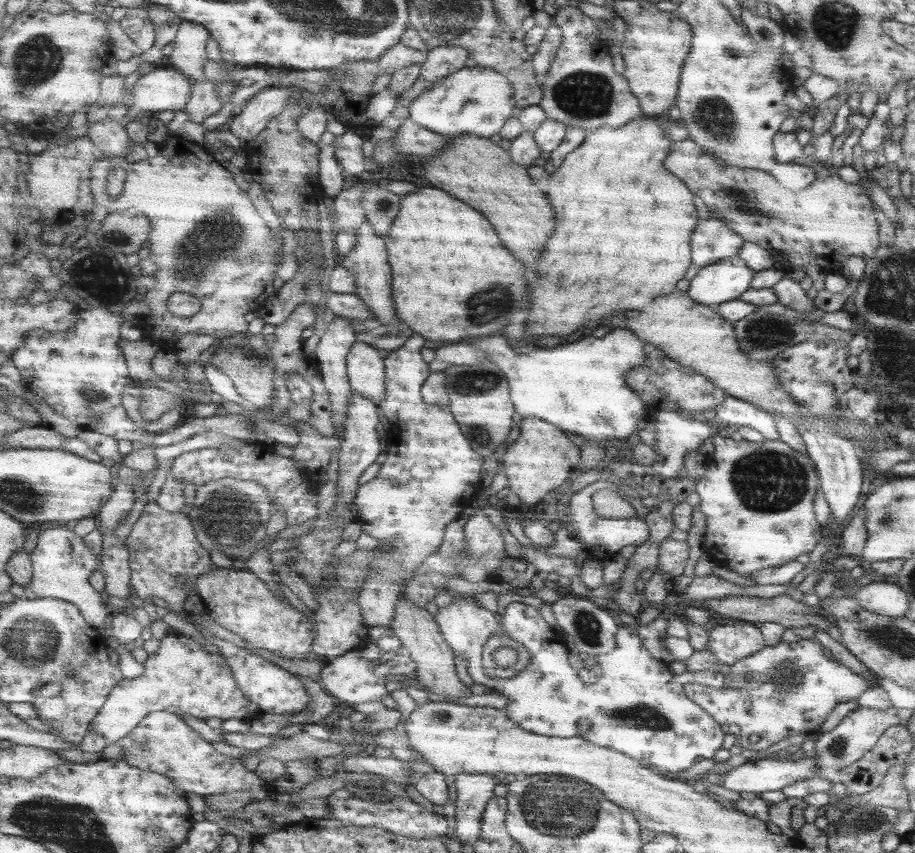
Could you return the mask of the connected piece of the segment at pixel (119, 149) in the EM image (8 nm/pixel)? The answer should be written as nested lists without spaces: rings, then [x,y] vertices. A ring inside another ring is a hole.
[[[111,118],[91,124],[87,136],[107,154],[107,158],[125,158],[131,152],[131,136],[125,122]]]

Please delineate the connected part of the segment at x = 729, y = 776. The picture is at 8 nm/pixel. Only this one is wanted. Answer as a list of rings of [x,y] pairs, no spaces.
[[[755,758],[747,764],[737,768],[729,768],[721,776],[721,788],[741,792],[753,792],[755,796],[761,792],[783,790],[785,786],[813,778],[815,776],[815,760],[769,760],[769,758]]]

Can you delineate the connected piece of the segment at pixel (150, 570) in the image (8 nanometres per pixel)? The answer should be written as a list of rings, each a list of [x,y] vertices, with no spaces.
[[[149,498],[149,504],[143,510],[143,516],[135,524],[133,532],[127,538],[127,548],[131,552],[133,568],[133,590],[137,596],[151,602],[151,598],[161,596],[169,604],[169,612],[185,612],[183,604],[189,598],[187,590],[177,582],[179,578],[187,580],[193,588],[201,576],[207,576],[217,566],[213,564],[209,552],[201,546],[195,524],[189,518],[189,512],[167,512],[159,508],[157,500]]]

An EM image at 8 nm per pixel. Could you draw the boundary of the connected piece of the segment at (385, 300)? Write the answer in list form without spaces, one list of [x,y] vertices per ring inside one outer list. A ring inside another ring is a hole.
[[[367,222],[363,224],[363,228],[357,230],[357,246],[355,250],[341,260],[343,266],[347,266],[355,278],[357,278],[357,296],[361,296],[373,310],[373,314],[377,316],[377,326],[389,326],[393,324],[395,314],[395,306],[393,306],[393,292],[391,292],[391,264],[389,264],[389,256],[387,256],[387,246],[385,240],[381,238],[381,234],[373,228],[373,224]]]

